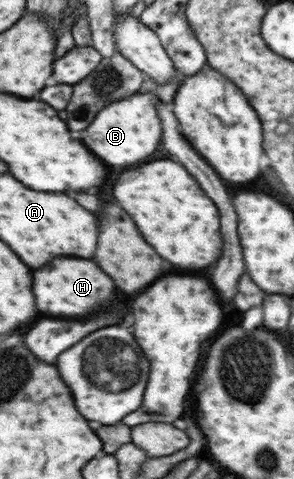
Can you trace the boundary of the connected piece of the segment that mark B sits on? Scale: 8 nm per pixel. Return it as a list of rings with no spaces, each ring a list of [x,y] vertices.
[[[145,92],[106,106],[100,110],[100,118],[88,126],[88,134],[84,134],[82,142],[88,142],[88,146],[92,146],[92,150],[96,150],[96,154],[100,154],[110,166],[132,166],[144,162],[160,144],[160,120],[152,104],[156,99],[155,92]]]

